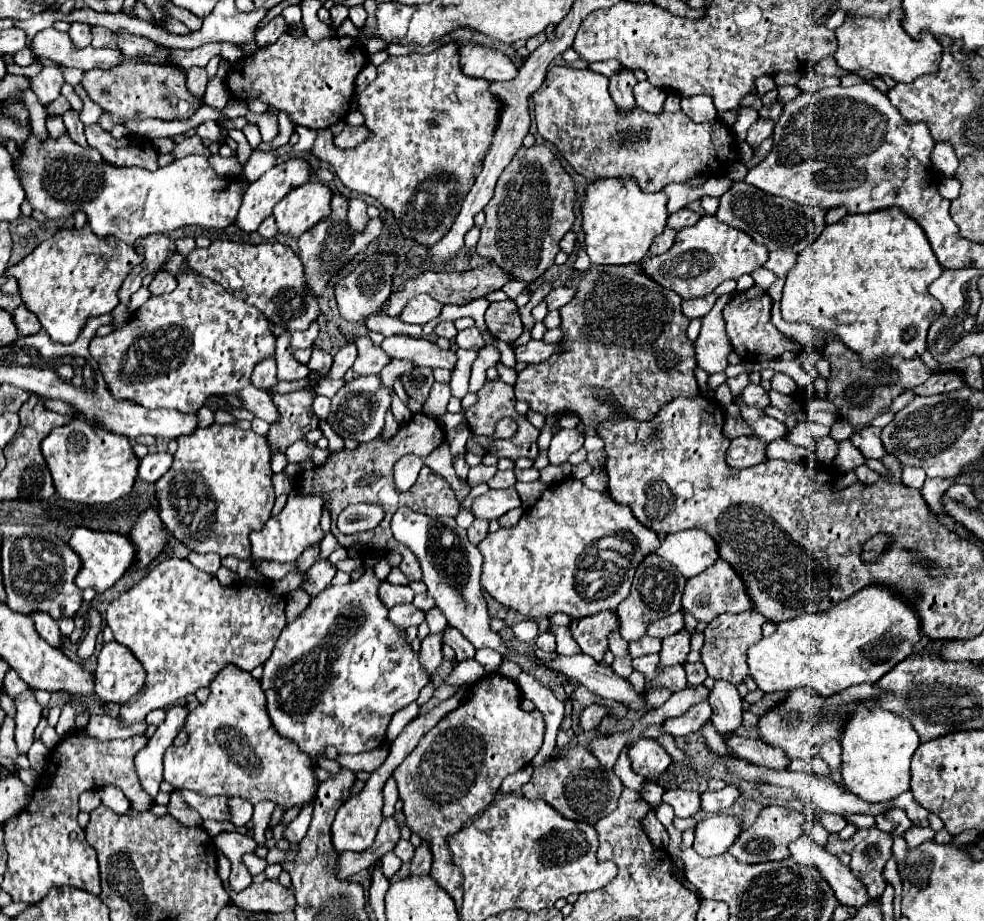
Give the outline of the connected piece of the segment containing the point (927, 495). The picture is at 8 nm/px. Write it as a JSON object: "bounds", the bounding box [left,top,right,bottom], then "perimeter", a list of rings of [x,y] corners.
{"bounds":[920,479,954,513],"perimeter":[[[926,479],[920,493],[932,511],[936,511],[936,513],[944,511],[940,505],[940,493],[944,493],[952,483],[954,483],[954,479]]]}

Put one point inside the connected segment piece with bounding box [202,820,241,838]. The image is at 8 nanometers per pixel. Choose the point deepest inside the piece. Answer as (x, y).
(213, 828)

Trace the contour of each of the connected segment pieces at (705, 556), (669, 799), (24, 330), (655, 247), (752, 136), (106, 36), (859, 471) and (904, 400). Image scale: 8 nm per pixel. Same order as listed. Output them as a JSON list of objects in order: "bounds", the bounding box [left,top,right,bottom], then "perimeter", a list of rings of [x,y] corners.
[{"bounds":[660,529,718,579],"perimeter":[[[688,529],[668,535],[660,549],[660,557],[676,565],[680,573],[690,579],[718,561],[716,541],[702,529]]]},{"bounds":[662,789,700,817],"perimeter":[[[670,789],[670,791],[664,791],[662,801],[672,805],[676,817],[692,817],[700,811],[700,793],[698,791]]]},{"bounds":[12,305,42,335],"perimeter":[[[20,305],[20,309],[16,309],[16,313],[12,313],[12,315],[14,315],[14,323],[16,323],[20,335],[34,335],[42,329],[40,321],[36,317],[32,317],[32,313],[28,313],[28,309],[24,305]]]},{"bounds":[650,227,676,255],"perimeter":[[[666,227],[666,229],[654,239],[654,243],[650,245],[650,255],[660,255],[660,253],[668,251],[668,249],[672,247],[672,243],[674,243],[674,237],[676,237],[676,231],[672,231],[672,229]]]},{"bounds":[746,117,774,147],"perimeter":[[[758,117],[758,121],[748,129],[746,143],[748,143],[750,147],[758,147],[766,137],[772,135],[772,129],[774,129],[774,121],[772,121],[772,119],[762,119],[762,117]]]},{"bounds":[92,27,112,47],"perimeter":[[[92,27],[92,47],[106,47],[112,39],[112,31],[106,27]]]},{"bounds":[854,466,879,484],"perimeter":[[[860,466],[854,470],[858,479],[867,484],[874,483],[879,479],[879,474],[868,468],[867,466]]]},{"bounds":[886,391,915,413],"perimeter":[[[907,391],[899,395],[897,398],[894,399],[891,406],[887,409],[886,412],[893,412],[897,413],[901,409],[903,409],[913,398],[915,394],[913,391]]]}]

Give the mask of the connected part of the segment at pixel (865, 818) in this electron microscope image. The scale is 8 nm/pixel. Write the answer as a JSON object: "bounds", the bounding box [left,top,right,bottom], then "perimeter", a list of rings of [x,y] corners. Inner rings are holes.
{"bounds":[846,813,874,829],"perimeter":[[[854,813],[854,815],[848,815],[846,817],[848,823],[856,825],[856,829],[864,829],[864,827],[874,827],[874,817],[872,815],[864,815],[864,813]]]}

